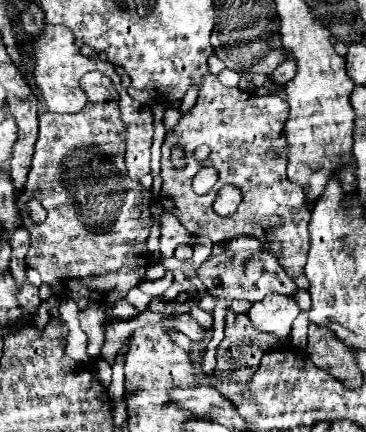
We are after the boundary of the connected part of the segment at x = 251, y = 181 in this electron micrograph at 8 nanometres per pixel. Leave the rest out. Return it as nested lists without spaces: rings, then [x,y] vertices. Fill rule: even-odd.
[[[207,72],[201,80],[197,104],[181,114],[177,126],[165,136],[165,142],[161,146],[163,186],[159,192],[159,200],[167,212],[173,212],[179,218],[187,232],[195,236],[209,236],[211,242],[231,240],[243,234],[251,234],[257,238],[273,234],[277,240],[285,236],[287,254],[281,254],[279,262],[289,276],[295,276],[303,274],[303,262],[307,260],[307,222],[311,214],[305,206],[303,188],[287,178],[287,144],[283,142],[283,114],[287,114],[287,102],[283,102],[283,96],[279,92],[259,96],[255,92],[227,88],[219,82],[217,74]],[[175,144],[181,144],[185,148],[187,164],[184,171],[175,172],[169,160],[171,148]],[[201,144],[207,144],[211,148],[207,160],[203,162],[195,160],[193,156],[197,146]],[[203,166],[213,166],[219,172],[219,180],[209,194],[197,196],[191,190],[191,178]],[[227,184],[237,186],[243,194],[239,214],[233,214],[231,218],[223,218],[213,210],[213,202],[219,190]]]

